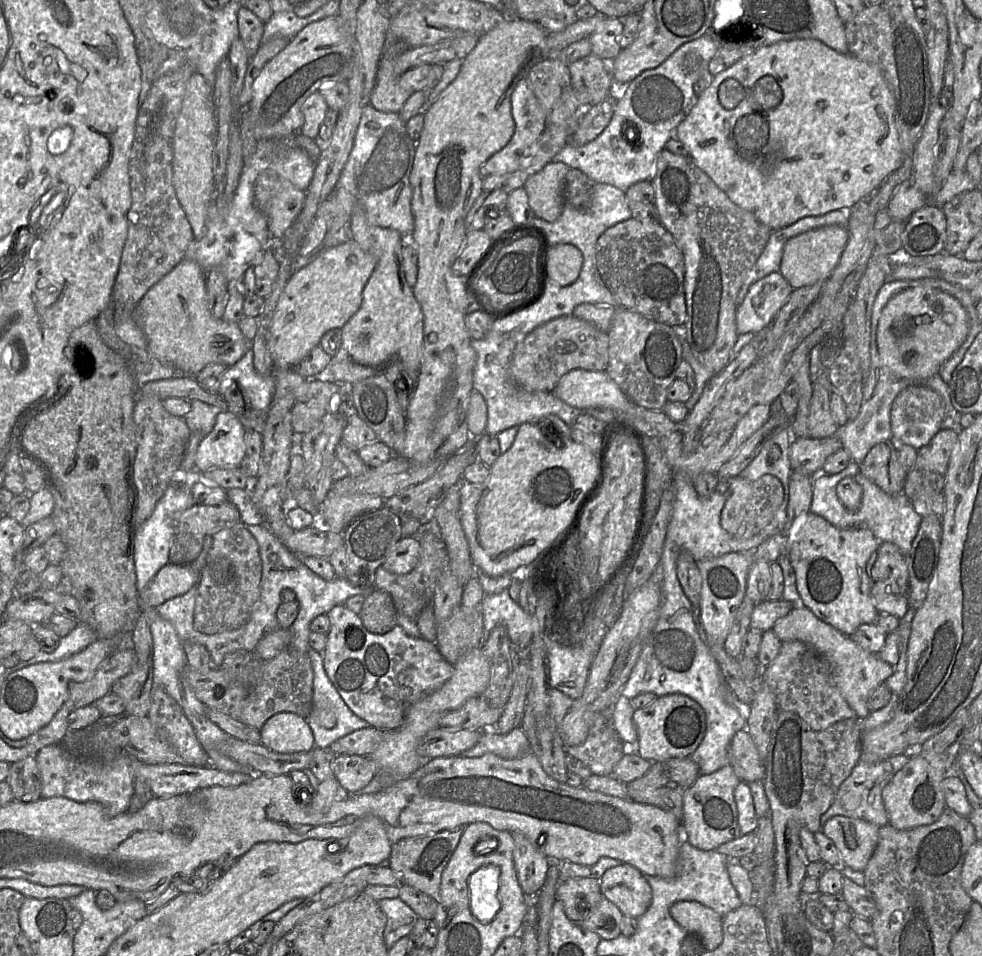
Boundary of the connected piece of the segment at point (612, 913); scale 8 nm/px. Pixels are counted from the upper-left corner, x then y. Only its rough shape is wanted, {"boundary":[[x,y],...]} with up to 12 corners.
{"boundary":[[607,898],[575,922],[603,940],[620,936],[623,914]]}

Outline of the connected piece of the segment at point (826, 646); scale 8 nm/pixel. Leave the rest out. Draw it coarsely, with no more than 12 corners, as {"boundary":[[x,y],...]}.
{"boundary":[[792,609],[772,631],[810,645],[856,717],[893,674],[891,664],[818,619]]}

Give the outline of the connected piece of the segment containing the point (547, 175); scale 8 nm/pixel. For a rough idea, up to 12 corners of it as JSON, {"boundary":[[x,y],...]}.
{"boundary":[[550,162],[524,188],[535,216],[563,212],[570,168]]}

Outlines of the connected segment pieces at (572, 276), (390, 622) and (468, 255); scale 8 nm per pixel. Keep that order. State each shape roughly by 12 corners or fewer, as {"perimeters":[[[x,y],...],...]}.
{"perimeters":[[[572,244],[551,246],[549,279],[574,283],[583,256]],[[366,596],[359,616],[365,628],[387,633],[398,624],[392,597]],[[485,229],[468,232],[453,264],[465,279],[481,262],[491,238]]]}

